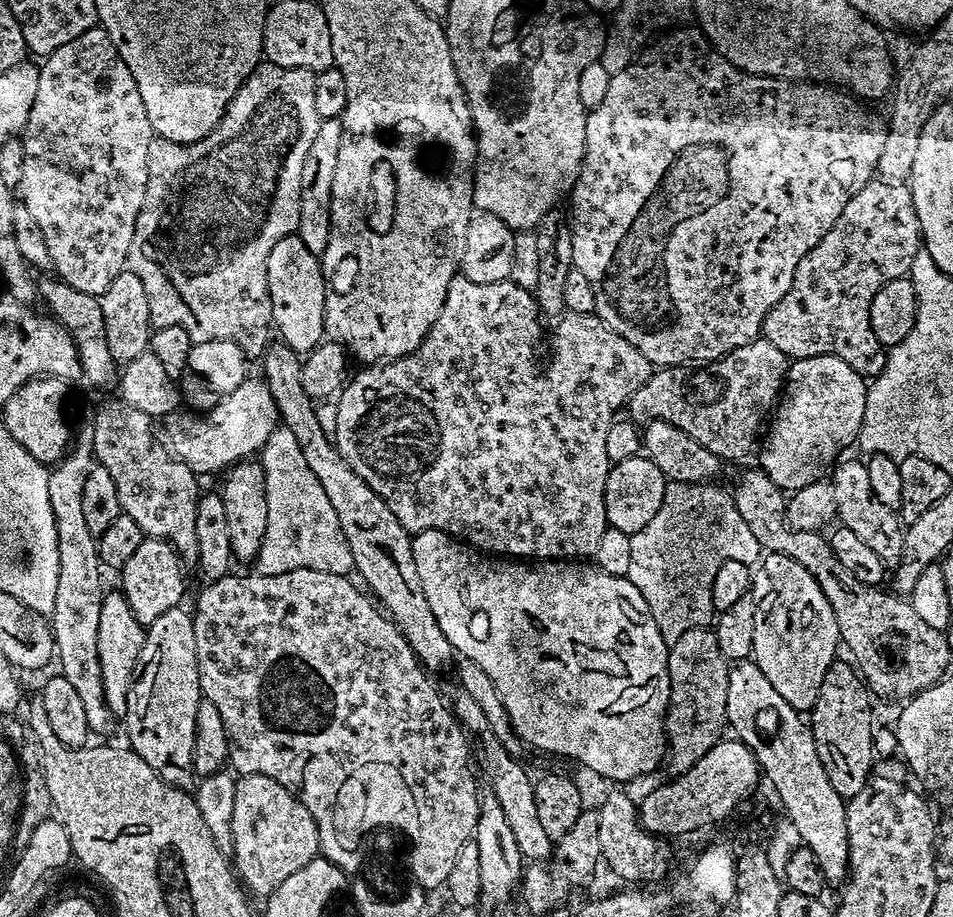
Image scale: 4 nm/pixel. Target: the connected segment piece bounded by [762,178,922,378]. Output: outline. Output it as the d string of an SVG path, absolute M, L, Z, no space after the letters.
M873 178L866 186L862 186L862 190L858 190L858 194L854 194L854 198L850 198L850 202L846 202L846 210L842 210L842 214L838 214L838 222L834 222L834 226L830 226L830 230L826 230L826 238L822 238L822 242L818 242L818 246L814 246L814 250L810 250L806 254L806 258L802 258L802 262L798 262L798 270L794 270L794 282L790 282L790 290L786 290L786 294L782 294L782 298L764 318L763 339L778 346L778 350L782 350L782 354L792 360L814 358L815 356L833 356L834 358L842 358L842 362L849 364L860 376L865 378L879 376L880 371L884 369L885 357L883 355L876 356L882 352L882 345L878 342L878 338L874 338L874 330L870 330L870 302L874 298L874 294L878 294L878 290L882 290L882 286L886 282L897 280L911 273L912 263L915 262L916 255L921 250L920 223L918 222L918 214L914 210L911 187L904 182L889 182Z

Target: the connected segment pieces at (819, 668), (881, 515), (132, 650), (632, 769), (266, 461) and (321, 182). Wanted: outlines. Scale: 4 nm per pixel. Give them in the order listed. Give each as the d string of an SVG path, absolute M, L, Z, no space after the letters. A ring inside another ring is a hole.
M769 552L755 565L750 585L752 602L752 650L751 659L770 678L770 686L790 702L796 711L804 714L812 709L818 694L818 686L822 686L822 678L826 670L837 659L836 644L841 643L838 622L834 618L834 610L830 610L830 602L826 602L826 594L814 582L810 570L806 566L798 566L794 558L786 558L786 554Z
M863 459L843 460L831 469L833 472L830 478L839 523L854 530L854 534L858 534L858 538L862 538L862 542L866 542L866 546L870 546L870 550L874 550L874 554L882 558L885 566L895 566L902 554L905 525L893 509L882 506L882 502L874 498L874 490L870 490L867 463Z
M119 590L105 591L102 611L98 614L98 662L102 666L104 703L112 711L113 717L123 717L128 705L128 690L134 679L138 654L144 645L145 631L145 625L134 618L134 610L130 610L130 602L126 602L124 593Z
M426 530L412 536L414 566L430 602L442 634L451 642L453 649L460 652L465 661L477 664L496 687L500 702L512 723L513 733L521 736L532 748L540 752L553 752L556 756L569 756L580 764L585 764L592 772L605 776L608 780L632 780L635 776L644 776L656 767L661 767L666 752L664 718L668 711L668 649L664 635L656 628L654 618L648 612L642 594L628 581L627 576L611 576L588 562L570 560L537 560L521 562L516 558L493 558L459 540L447 532Z
M277 426L258 453L266 478L266 534L254 561L261 576L286 574L290 570L322 570L335 576L348 576L353 571L350 546L340 529L338 514L326 498L326 490L314 478L294 434Z
M321 119L318 134L306 150L306 160L302 166L304 189L298 206L298 226L295 235L310 250L310 254L323 257L332 233L332 183L334 166L338 164L338 146L342 140L342 123L339 119Z

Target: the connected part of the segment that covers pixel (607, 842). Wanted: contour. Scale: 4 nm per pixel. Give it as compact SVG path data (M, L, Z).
M608 792L598 805L598 842L603 863L620 880L629 880L629 885L652 886L655 880L667 877L668 863L672 860L672 848L667 839L645 832L638 819L638 808L624 792Z

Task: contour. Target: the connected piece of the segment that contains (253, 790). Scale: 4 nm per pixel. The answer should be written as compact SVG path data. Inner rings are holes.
M240 776L234 790L234 814L232 818L232 843L230 852L236 855L234 860L234 872L242 881L243 887L249 893L257 892L260 898L267 898L275 888L294 870L302 870L310 861L317 859L320 852L320 839L318 830L312 816L302 806L300 800L296 800L274 778L265 776Z

